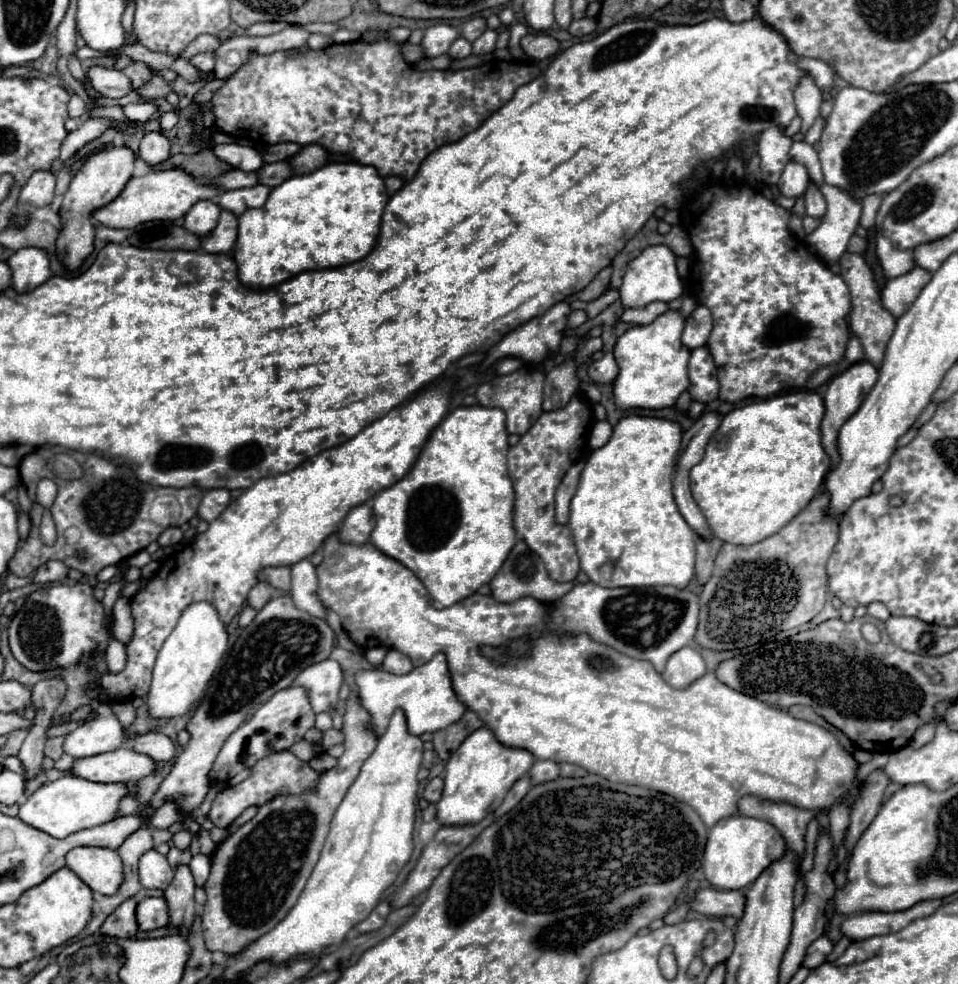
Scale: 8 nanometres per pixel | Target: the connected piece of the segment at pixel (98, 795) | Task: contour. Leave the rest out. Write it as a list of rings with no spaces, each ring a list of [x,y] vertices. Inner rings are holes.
[[[63,775],[57,781],[41,785],[21,807],[19,819],[55,839],[63,839],[75,831],[103,825],[117,817],[119,801],[127,795],[127,787],[121,783],[95,783],[75,775]]]

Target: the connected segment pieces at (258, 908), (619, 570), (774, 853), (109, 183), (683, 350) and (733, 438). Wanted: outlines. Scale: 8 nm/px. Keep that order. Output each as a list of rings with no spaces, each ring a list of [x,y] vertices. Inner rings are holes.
[[[351,695],[347,699],[345,707],[345,723],[343,723],[343,755],[337,759],[337,765],[325,773],[321,773],[319,783],[315,789],[305,791],[301,795],[279,795],[273,801],[265,803],[259,807],[257,815],[241,825],[235,833],[231,833],[225,841],[217,845],[217,849],[211,855],[211,875],[205,883],[205,893],[207,893],[207,903],[205,903],[205,913],[203,913],[203,935],[205,935],[205,945],[209,951],[221,951],[227,955],[233,955],[241,951],[245,945],[251,941],[259,939],[263,933],[273,929],[287,913],[289,909],[297,903],[297,897],[301,895],[317,859],[321,853],[321,847],[325,843],[325,837],[329,833],[329,823],[333,819],[335,809],[343,801],[347,789],[355,781],[363,761],[373,753],[377,747],[377,737],[375,733],[367,727],[369,723],[369,713],[361,707],[357,695]]]
[[[629,415],[625,419],[621,419],[617,423],[617,427],[613,429],[613,435],[609,439],[607,445],[603,445],[601,449],[593,451],[587,457],[587,463],[583,467],[581,473],[581,481],[579,481],[579,489],[575,493],[575,497],[571,499],[570,518],[567,526],[573,533],[573,541],[577,547],[577,555],[581,561],[581,569],[587,573],[589,581],[601,585],[601,587],[657,587],[657,585],[673,585],[677,589],[685,589],[689,585],[689,581],[693,579],[695,573],[695,541],[693,541],[693,531],[689,529],[689,525],[685,523],[685,519],[681,517],[673,493],[671,493],[671,475],[675,469],[675,461],[679,455],[679,445],[681,445],[681,427],[673,421],[667,419],[655,419],[655,417],[639,417],[639,415]]]
[[[731,815],[727,819],[721,819],[707,835],[703,873],[705,879],[717,889],[745,889],[761,875],[765,867],[779,859],[785,853],[785,849],[785,839],[767,821]]]
[[[107,147],[99,153],[93,153],[85,165],[73,175],[71,185],[67,189],[67,193],[63,195],[63,203],[59,209],[59,217],[61,217],[61,231],[59,237],[55,241],[55,253],[57,259],[71,271],[77,271],[85,257],[89,257],[93,253],[93,241],[95,241],[95,225],[93,225],[93,213],[101,207],[105,207],[107,203],[111,203],[127,185],[127,181],[131,177],[141,176],[146,170],[152,169],[141,158],[136,157],[135,153],[129,147]]]
[[[667,311],[651,325],[631,327],[617,339],[613,347],[613,357],[617,361],[619,373],[612,386],[615,405],[621,411],[671,407],[677,397],[689,387],[687,361],[691,351],[681,343],[683,323],[685,319],[679,311]]]
[[[791,391],[763,401],[729,411],[719,429],[713,433],[705,457],[691,469],[691,493],[703,511],[713,535],[733,545],[759,543],[783,529],[807,503],[817,495],[817,489],[829,471],[829,455],[821,447],[819,425],[825,407],[817,393]]]

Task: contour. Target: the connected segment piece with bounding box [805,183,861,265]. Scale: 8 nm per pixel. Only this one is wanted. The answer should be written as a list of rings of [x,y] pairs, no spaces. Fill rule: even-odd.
[[[821,183],[821,193],[827,201],[827,213],[821,225],[807,235],[807,245],[817,259],[823,259],[827,265],[839,263],[841,255],[847,249],[849,237],[855,233],[861,217],[861,201],[851,199],[837,187]]]

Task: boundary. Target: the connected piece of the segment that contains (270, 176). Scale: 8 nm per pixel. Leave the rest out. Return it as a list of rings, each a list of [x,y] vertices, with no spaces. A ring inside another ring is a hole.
[[[277,161],[277,163],[269,163],[263,165],[263,169],[259,171],[259,181],[265,183],[269,189],[281,185],[285,179],[289,179],[293,175],[293,169],[287,161]]]

